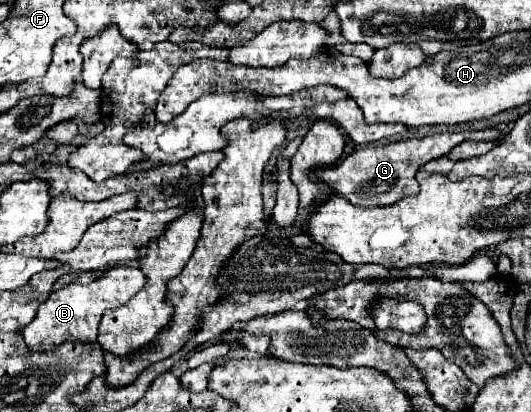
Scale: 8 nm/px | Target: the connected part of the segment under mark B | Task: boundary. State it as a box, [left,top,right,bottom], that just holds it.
[21,265,147,351]

